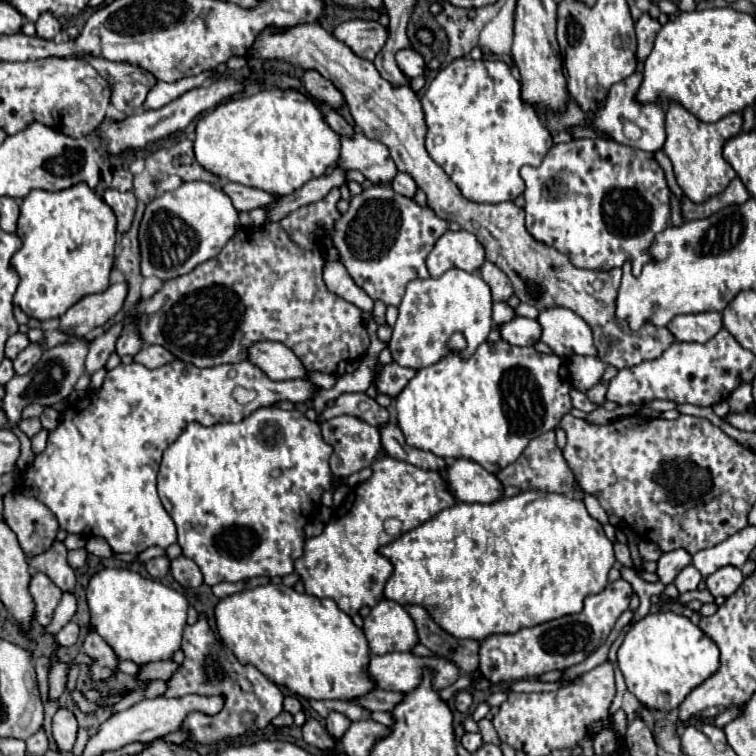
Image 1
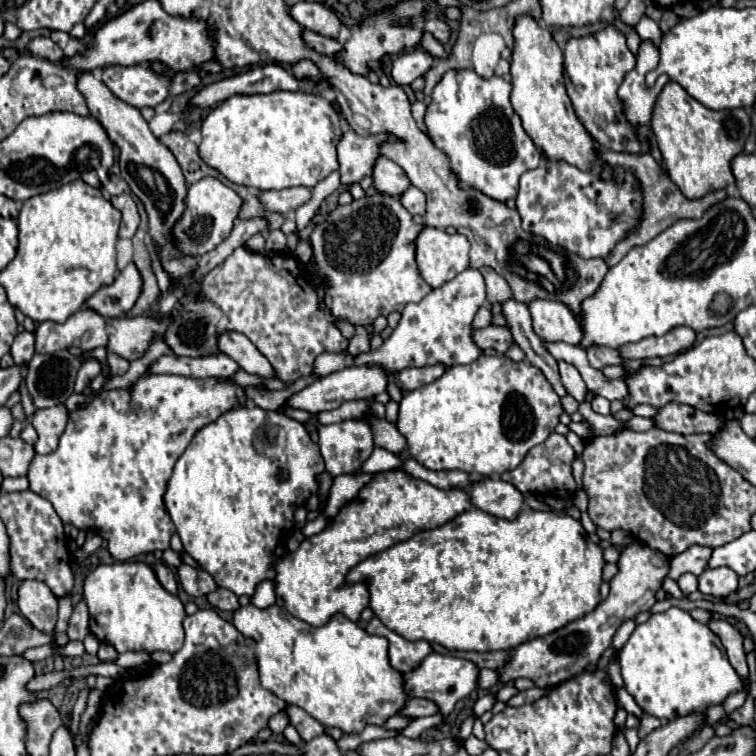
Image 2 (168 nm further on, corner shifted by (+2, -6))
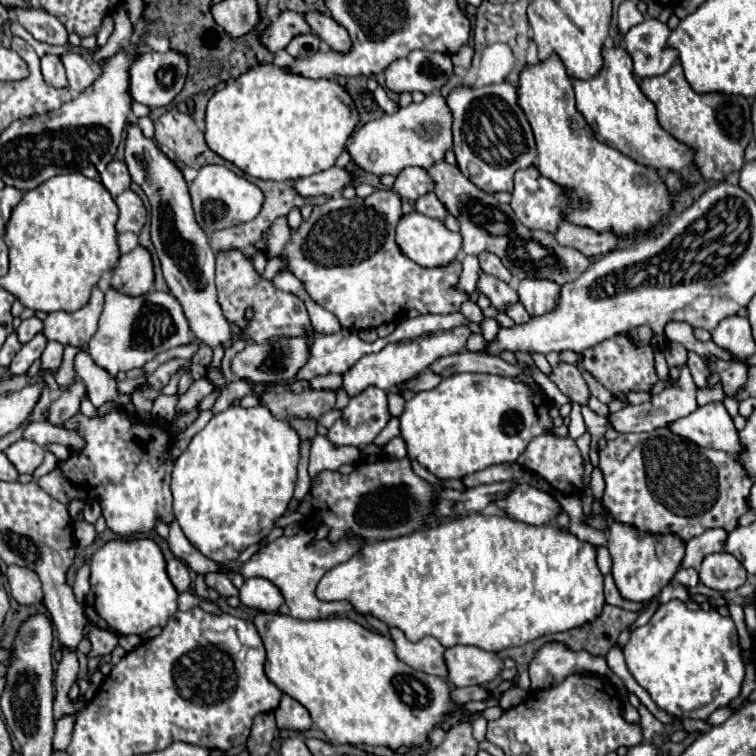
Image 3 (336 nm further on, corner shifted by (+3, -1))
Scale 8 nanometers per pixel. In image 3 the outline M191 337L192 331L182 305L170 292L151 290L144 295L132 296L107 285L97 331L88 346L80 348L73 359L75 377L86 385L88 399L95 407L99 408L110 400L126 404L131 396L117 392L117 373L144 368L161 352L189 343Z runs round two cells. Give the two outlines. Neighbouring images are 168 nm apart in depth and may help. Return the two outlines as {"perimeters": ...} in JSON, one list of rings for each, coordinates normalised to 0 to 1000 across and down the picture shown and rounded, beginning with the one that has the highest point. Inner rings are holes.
{"perimeters":[[[[142,377],[130,434],[115,460],[123,478],[153,501],[155,493],[190,487],[213,466],[250,454],[253,446],[254,438],[241,403],[225,386],[200,384],[190,390],[175,392]]],[[[106,460],[97,475],[99,499],[114,509],[116,528],[126,538],[131,540],[139,530],[153,530],[157,534],[167,534],[172,530],[172,521],[155,519],[153,501],[144,497],[144,493],[131,485],[120,470],[116,460]]]]}

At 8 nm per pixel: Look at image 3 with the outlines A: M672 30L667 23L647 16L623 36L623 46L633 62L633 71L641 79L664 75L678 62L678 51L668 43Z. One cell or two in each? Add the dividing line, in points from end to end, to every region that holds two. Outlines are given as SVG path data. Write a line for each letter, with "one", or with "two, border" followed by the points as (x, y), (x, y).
A: one

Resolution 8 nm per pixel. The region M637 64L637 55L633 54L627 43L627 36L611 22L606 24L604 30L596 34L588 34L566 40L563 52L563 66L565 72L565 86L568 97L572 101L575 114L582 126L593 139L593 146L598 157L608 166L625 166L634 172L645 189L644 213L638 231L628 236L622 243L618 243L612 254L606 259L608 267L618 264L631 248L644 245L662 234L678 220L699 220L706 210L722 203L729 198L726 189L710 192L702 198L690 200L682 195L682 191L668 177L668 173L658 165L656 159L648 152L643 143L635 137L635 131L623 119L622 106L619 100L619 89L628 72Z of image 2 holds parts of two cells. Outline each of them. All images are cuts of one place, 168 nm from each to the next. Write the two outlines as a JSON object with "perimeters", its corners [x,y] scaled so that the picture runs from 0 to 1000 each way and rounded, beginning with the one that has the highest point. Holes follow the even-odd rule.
{"perimeters":[[[[808,29],[799,40],[749,53],[745,69],[747,114],[757,134],[761,151],[775,169],[784,187],[791,187],[798,197],[836,204],[856,202],[857,197],[845,189],[840,173],[824,157],[819,132],[819,118],[831,95],[843,85],[843,73],[837,71],[829,57],[829,48]]],[[[784,187],[784,193],[791,202],[791,208],[795,209],[796,213],[800,213],[804,220],[821,218],[835,225],[835,228],[839,228],[839,230],[844,233],[844,237],[848,238],[851,250],[853,250],[852,282],[849,283],[844,306],[831,312],[827,317],[823,317],[823,321],[816,323],[816,327],[812,328],[810,336],[807,336],[800,345],[804,353],[817,349],[835,328],[860,320],[860,317],[865,316],[870,310],[876,310],[876,307],[878,307],[881,302],[885,302],[888,296],[892,296],[892,294],[905,290],[925,291],[925,288],[929,288],[929,284],[933,284],[934,278],[964,262],[960,250],[955,250],[939,254],[939,257],[934,257],[934,259],[929,262],[913,265],[902,258],[902,253],[897,250],[897,246],[884,234],[882,226],[876,225],[868,214],[868,210],[861,206],[858,201],[848,204],[812,201],[812,198],[798,197],[791,187]]]]}

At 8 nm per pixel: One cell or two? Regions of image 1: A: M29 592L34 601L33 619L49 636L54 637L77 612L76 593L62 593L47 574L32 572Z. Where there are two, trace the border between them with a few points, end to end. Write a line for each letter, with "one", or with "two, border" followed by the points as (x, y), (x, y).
A: two, border (63, 593), (51, 615), (51, 619), (43, 627)

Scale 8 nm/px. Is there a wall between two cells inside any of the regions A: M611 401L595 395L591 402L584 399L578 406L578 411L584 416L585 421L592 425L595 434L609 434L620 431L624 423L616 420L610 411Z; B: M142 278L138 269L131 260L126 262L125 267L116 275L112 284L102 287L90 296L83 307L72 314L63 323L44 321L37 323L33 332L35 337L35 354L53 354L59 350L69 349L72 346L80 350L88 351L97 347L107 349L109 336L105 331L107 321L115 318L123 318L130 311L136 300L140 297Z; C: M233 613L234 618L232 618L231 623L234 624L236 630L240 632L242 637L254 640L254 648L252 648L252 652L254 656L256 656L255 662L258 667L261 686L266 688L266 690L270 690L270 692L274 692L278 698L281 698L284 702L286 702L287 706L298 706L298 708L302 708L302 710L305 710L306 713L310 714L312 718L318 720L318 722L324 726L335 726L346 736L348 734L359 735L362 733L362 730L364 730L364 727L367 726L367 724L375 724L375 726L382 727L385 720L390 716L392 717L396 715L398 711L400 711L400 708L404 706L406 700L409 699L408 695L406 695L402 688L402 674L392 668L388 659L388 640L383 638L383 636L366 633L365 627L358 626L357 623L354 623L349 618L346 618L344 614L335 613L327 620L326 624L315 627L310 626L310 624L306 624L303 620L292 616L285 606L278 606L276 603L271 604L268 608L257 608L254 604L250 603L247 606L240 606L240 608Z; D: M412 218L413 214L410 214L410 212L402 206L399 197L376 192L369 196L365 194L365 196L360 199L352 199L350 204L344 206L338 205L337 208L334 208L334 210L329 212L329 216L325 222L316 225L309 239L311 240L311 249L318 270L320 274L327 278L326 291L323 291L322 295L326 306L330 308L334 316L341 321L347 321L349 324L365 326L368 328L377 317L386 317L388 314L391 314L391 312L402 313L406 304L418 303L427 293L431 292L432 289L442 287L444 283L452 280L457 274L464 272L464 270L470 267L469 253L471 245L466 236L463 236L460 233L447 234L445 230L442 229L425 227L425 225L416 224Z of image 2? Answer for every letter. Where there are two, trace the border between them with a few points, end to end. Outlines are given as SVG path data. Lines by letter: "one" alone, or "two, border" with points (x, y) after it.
A: two, border (591, 402), (590, 406), (595, 411), (600, 414), (610, 415)
B: two, border (82, 307), (93, 309), (108, 320)
C: one
D: two, border (424, 226), (415, 238), (416, 268), (421, 277), (433, 288)

